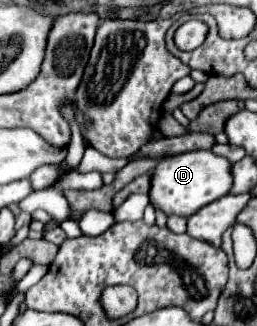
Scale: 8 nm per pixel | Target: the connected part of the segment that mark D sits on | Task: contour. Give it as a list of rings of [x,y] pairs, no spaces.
[[[197,149],[197,151],[187,151],[181,155],[165,157],[153,173],[149,195],[151,195],[151,203],[159,207],[161,211],[165,211],[165,215],[177,213],[181,217],[189,217],[201,207],[227,195],[231,187],[233,187],[231,163],[225,161],[225,157],[215,155],[213,151]]]

